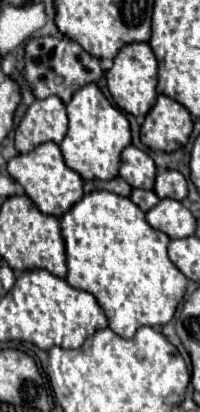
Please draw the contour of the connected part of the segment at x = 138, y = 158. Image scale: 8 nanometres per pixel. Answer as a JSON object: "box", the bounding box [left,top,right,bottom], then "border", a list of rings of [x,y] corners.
{"box":[119,145,155,189],"border":[[[129,145],[123,149],[121,155],[119,177],[123,177],[133,189],[153,189],[155,163],[147,153]]]}

